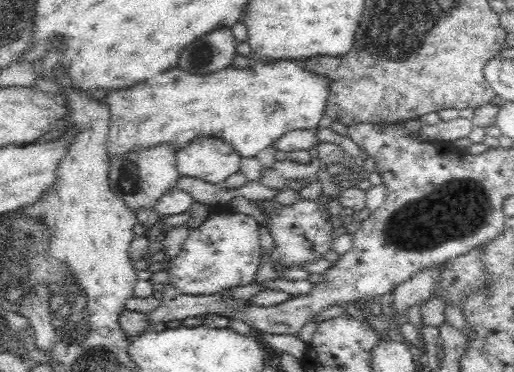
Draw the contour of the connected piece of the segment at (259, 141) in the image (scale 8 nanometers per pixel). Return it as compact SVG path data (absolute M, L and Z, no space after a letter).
M294 59L280 60L277 62L265 62L263 64L256 65L251 63L250 66L244 68L223 68L222 70L212 72L207 75L195 75L186 71L183 71L180 67L174 68L174 70L168 70L166 74L162 74L158 78L156 84L143 84L138 80L136 86L132 88L105 88L109 90L109 95L106 98L106 104L110 106L110 128L107 136L106 146L107 153L109 156L114 156L118 154L120 157L124 152L130 152L130 150L140 150L140 148L152 148L156 144L169 144L173 146L177 151L182 148L186 148L186 144L190 140L194 140L197 137L218 137L218 139L223 139L235 148L235 151L240 154L242 158L252 158L256 157L258 152L268 148L268 146L273 146L275 142L282 138L284 134L292 132L292 130L308 130L318 128L319 122L325 116L325 108L327 105L329 89L329 80L325 76L320 76L315 72L310 72L306 68L302 67L299 61Z

